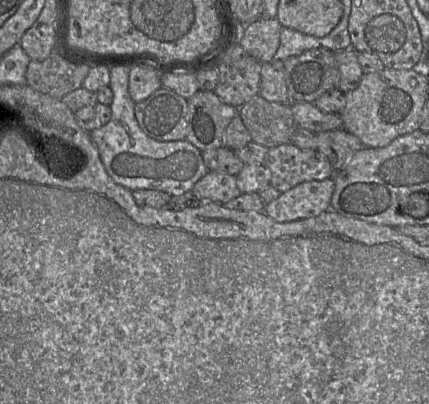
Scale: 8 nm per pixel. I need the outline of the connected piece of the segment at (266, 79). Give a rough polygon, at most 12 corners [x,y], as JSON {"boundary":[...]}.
{"boundary":[[283,61],[262,63],[259,95],[290,103]]}

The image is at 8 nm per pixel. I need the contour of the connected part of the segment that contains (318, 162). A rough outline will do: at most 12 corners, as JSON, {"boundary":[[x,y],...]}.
{"boundary":[[268,148],[263,164],[281,193],[335,172],[317,149]]}

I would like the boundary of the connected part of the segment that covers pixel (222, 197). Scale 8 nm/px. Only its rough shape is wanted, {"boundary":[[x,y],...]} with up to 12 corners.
{"boundary":[[207,171],[192,191],[225,203],[241,194],[236,176]]}

